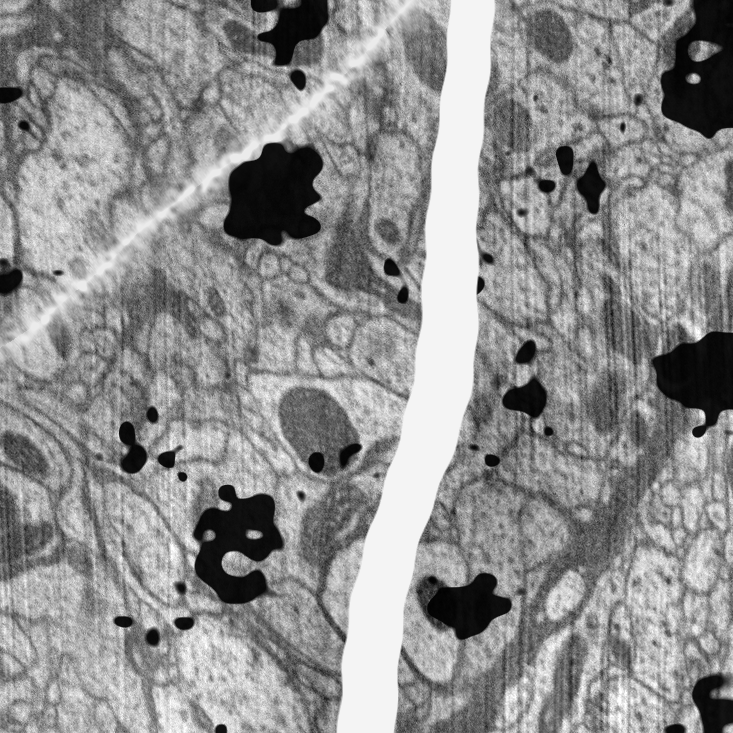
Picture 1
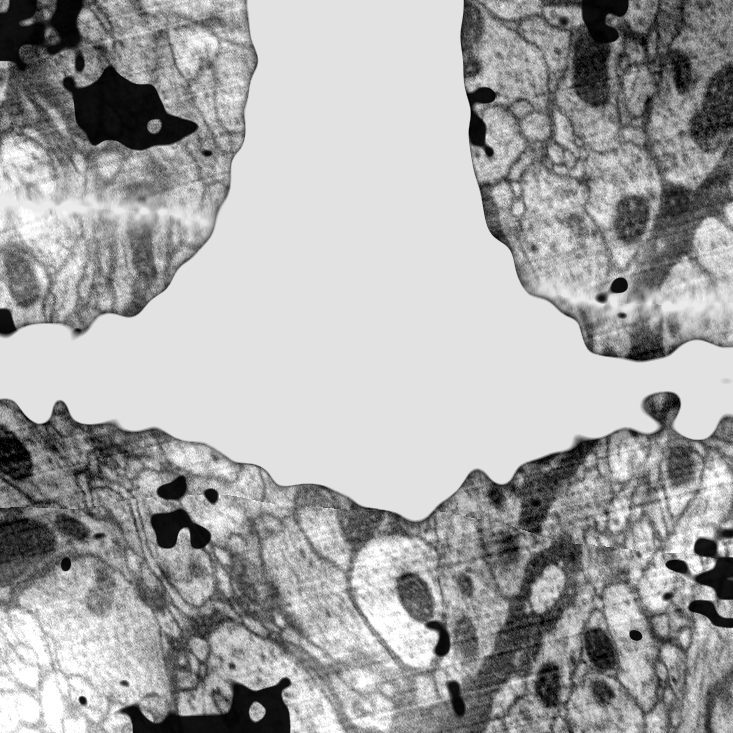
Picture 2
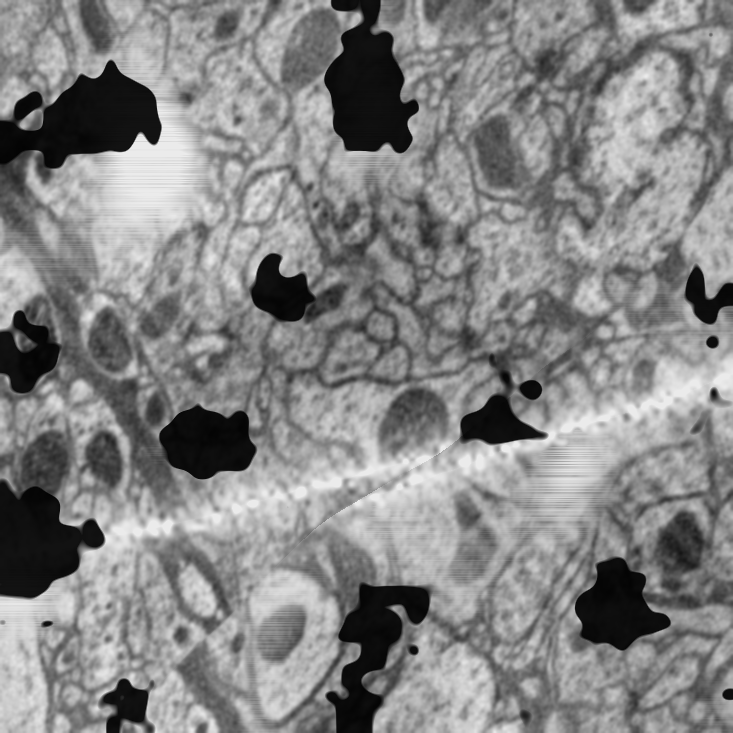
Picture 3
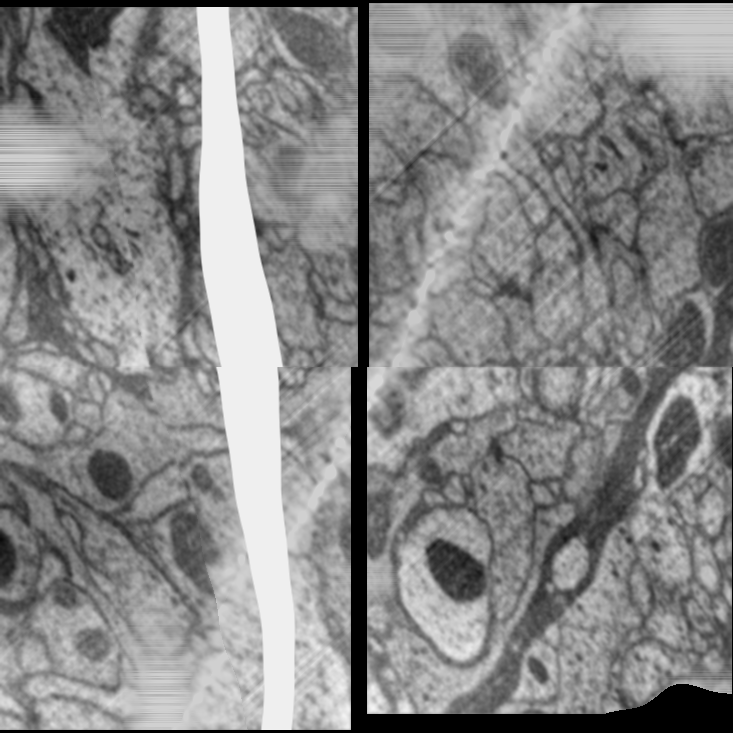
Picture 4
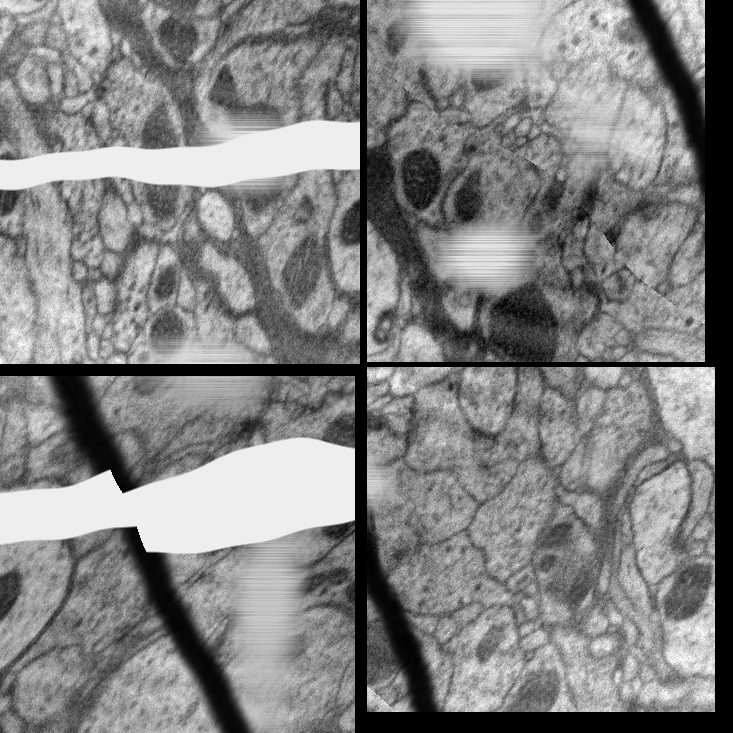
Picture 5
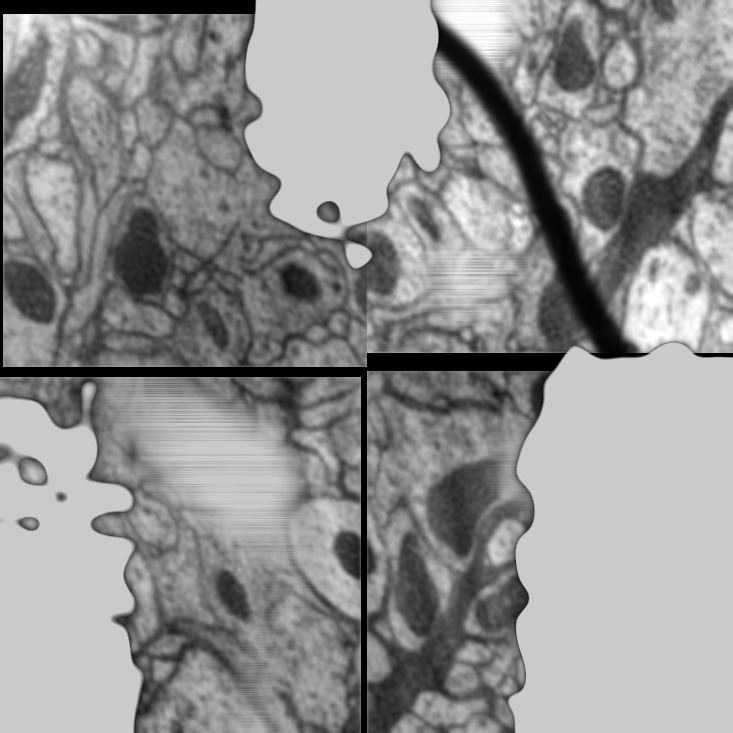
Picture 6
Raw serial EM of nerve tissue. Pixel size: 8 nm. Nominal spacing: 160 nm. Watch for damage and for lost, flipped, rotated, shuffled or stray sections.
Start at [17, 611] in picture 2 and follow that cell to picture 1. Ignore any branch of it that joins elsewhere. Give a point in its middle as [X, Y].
[11, 639]

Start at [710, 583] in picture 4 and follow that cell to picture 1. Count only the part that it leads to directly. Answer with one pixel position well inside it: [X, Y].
[695, 608]

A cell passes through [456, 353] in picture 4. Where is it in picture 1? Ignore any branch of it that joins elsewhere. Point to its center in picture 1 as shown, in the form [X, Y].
[379, 289]

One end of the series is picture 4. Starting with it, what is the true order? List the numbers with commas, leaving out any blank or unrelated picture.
4, 3, 1, 2, 5, 6

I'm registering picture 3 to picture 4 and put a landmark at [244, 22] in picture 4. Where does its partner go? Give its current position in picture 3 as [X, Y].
[514, 4]

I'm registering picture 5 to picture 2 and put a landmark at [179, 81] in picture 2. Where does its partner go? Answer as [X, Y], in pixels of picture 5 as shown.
[494, 438]

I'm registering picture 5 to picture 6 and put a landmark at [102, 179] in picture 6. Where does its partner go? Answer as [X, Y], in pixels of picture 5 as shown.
[622, 485]

